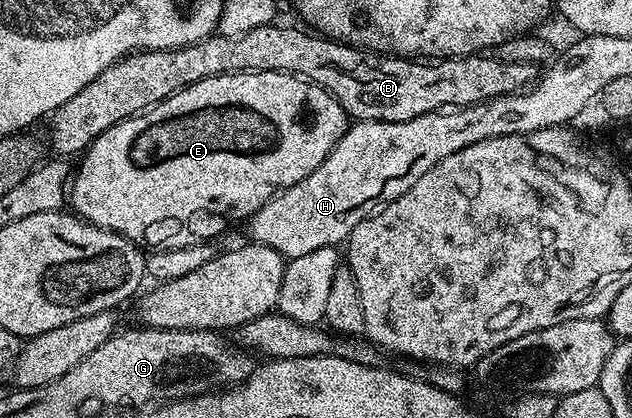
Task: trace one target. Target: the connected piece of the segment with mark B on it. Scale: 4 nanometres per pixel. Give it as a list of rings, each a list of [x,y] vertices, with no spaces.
[[[271,24],[261,26],[252,32],[248,32],[239,38],[223,38],[221,36],[211,36],[205,42],[197,42],[191,46],[181,46],[178,50],[144,50],[127,55],[125,58],[113,62],[107,70],[100,72],[100,76],[96,76],[96,80],[92,80],[80,92],[76,92],[76,96],[72,96],[72,100],[63,102],[61,106],[55,109],[50,122],[50,142],[59,150],[59,155],[70,156],[66,154],[81,155],[86,147],[94,141],[95,138],[106,133],[108,128],[112,128],[118,122],[122,122],[125,118],[133,118],[136,114],[141,114],[143,110],[148,110],[152,106],[158,105],[164,99],[173,96],[177,90],[183,86],[191,86],[205,78],[215,78],[221,74],[245,74],[247,72],[257,72],[259,70],[271,70],[272,72],[280,72],[281,74],[292,74],[296,78],[305,78],[306,81],[314,83],[315,86],[321,86],[332,95],[335,100],[342,105],[346,110],[347,115],[351,119],[359,122],[399,122],[400,120],[412,120],[416,116],[424,116],[435,112],[445,111],[447,108],[461,108],[463,106],[474,106],[478,102],[491,102],[493,98],[500,98],[505,94],[517,94],[525,91],[527,87],[535,81],[535,67],[528,64],[512,64],[511,62],[502,62],[497,56],[467,56],[465,58],[443,58],[441,60],[426,61],[426,60],[411,60],[401,56],[387,56],[384,54],[375,54],[369,50],[359,50],[356,46],[347,46],[345,42],[335,42],[333,38],[324,38],[314,32],[307,32],[305,29],[293,30],[290,26],[278,26],[279,24]]]

